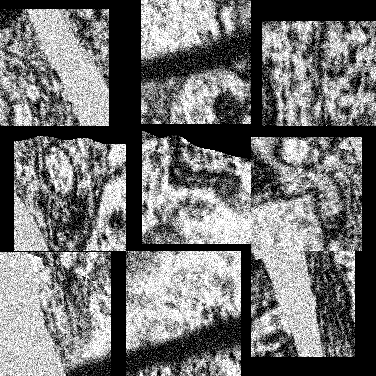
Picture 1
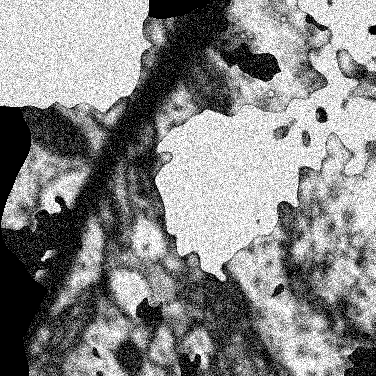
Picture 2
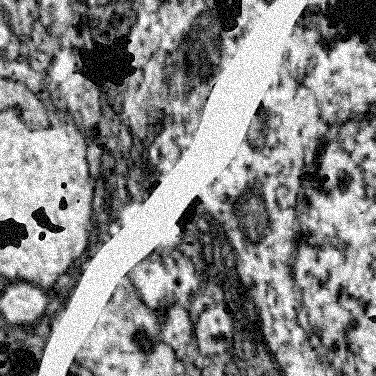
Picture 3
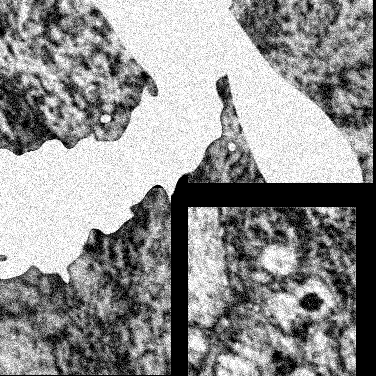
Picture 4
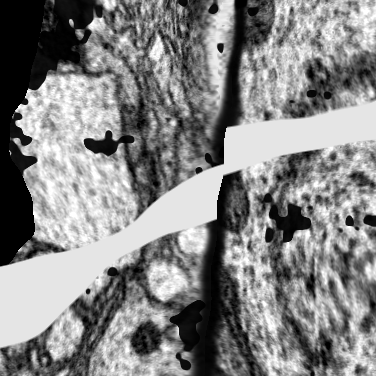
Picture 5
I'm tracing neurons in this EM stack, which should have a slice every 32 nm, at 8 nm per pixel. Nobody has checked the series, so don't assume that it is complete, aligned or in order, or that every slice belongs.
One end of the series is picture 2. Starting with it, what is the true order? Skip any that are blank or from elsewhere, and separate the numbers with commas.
2, 5, 1, 3, 4

